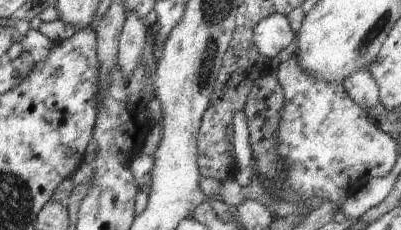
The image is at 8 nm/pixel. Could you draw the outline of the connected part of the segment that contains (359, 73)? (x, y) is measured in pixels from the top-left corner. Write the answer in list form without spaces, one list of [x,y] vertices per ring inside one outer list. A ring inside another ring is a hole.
[[[360,68],[344,78],[343,86],[348,96],[364,109],[371,109],[379,102],[379,89],[367,68]]]

